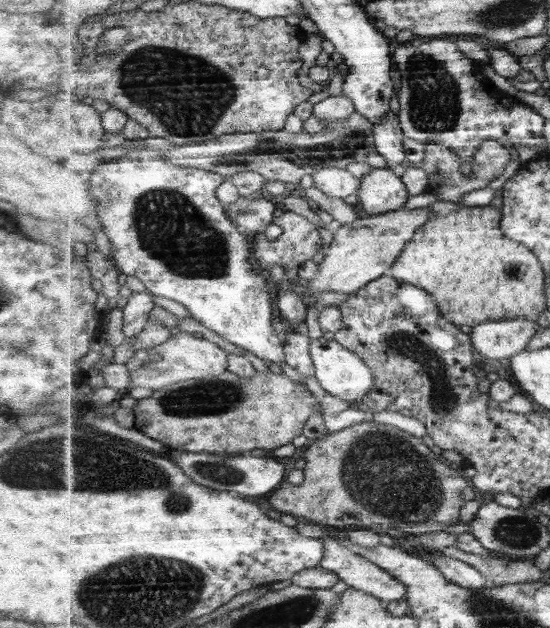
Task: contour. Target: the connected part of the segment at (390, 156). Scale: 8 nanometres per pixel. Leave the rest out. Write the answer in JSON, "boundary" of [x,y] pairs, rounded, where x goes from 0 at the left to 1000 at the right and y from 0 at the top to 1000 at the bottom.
{"boundary":[[[709,175],[707,180],[700,183],[700,188],[691,188],[685,197],[678,197],[676,207],[682,215],[684,240],[704,252],[707,269],[727,272],[727,261],[740,263],[740,256],[738,242],[735,242],[735,229],[731,229],[731,226],[735,226],[736,212],[725,194],[725,182]]]}

